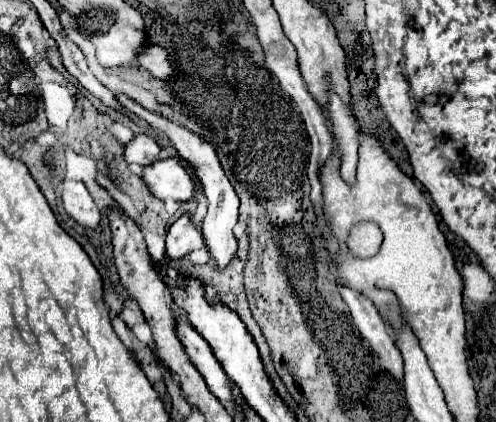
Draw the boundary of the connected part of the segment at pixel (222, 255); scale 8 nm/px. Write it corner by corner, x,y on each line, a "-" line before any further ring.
117,94
115,98
117,98
117,102
119,102
127,112
131,112
131,114
139,116
141,120
145,120
151,128
165,132
165,134
169,136
171,144
177,148
179,156
181,156
183,160
187,160
187,162
193,166
197,178
199,178
201,184
203,184
205,196
207,196
207,200
209,200
209,210
207,210
207,216
203,218
203,240
205,240
205,246
209,248
211,262
213,262
219,270
223,270
223,268
233,260
233,256
235,256
235,252
237,252
237,240
235,240
235,236
233,236
233,226
237,224
239,198
237,198
237,194
235,194
231,182
227,180
227,176
225,176
225,172
223,172
223,168
221,168
221,164
219,164
219,156
217,156
215,148
213,148
209,142
205,142
201,136
197,136
195,132
191,132
191,130
187,130
187,128
183,128
183,126
179,126
179,124
173,124
171,120
159,116
157,112
145,110
143,106
135,104
135,102
133,102
131,98
127,98
125,94

